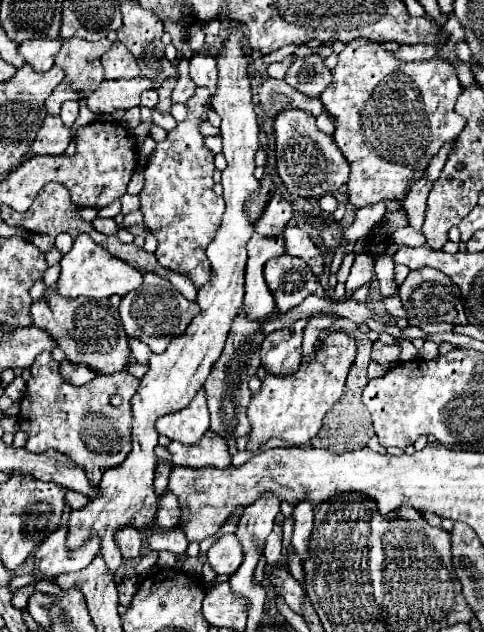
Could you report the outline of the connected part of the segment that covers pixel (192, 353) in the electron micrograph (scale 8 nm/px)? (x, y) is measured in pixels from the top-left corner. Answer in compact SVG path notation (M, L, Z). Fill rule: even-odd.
M230 32L224 42L218 58L218 92L212 98L212 106L222 118L222 140L224 140L224 156L228 166L222 170L222 186L224 186L224 202L226 212L222 218L222 226L216 238L210 242L206 254L212 264L210 280L198 290L198 306L200 314L192 320L192 326L168 346L164 354L150 356L150 368L140 380L138 392L132 396L132 412L134 412L134 428L132 428L132 452L128 458L114 468L108 468L100 480L100 496L90 498L90 502L82 510L70 512L66 548L76 550L84 546L92 536L100 538L98 554L104 558L110 572L116 572L122 564L122 554L116 542L116 532L128 526L134 518L144 512L148 522L154 522L156 516L156 492L154 492L154 446L158 444L156 420L164 414L178 412L188 406L196 392L204 386L206 378L212 372L214 362L222 354L224 342L230 332L230 324L242 308L244 300L244 266L246 266L246 242L254 234L254 222L246 212L246 200L260 192L260 180L254 178L254 154L260 148L258 142L258 122L252 104L252 90L248 80L248 60L242 52L242 32Z

